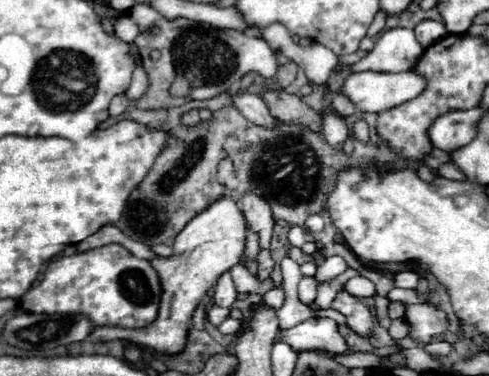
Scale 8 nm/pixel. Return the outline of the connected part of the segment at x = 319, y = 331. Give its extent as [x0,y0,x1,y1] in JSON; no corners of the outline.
[277,317,349,355]

